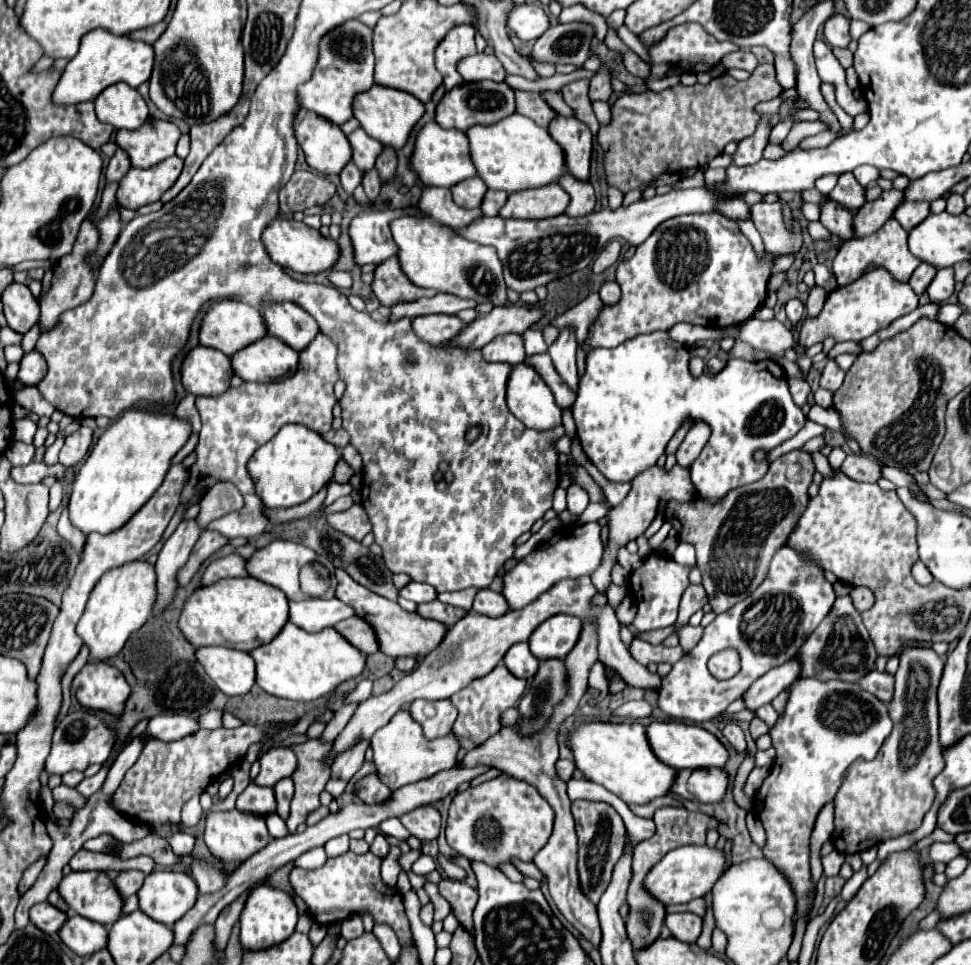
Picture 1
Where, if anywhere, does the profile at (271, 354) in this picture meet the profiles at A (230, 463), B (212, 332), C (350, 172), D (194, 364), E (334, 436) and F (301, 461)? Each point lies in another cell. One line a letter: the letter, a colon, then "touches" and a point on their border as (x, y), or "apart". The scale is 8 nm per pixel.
A: touches (280, 378)
B: touches (249, 345)
C: apart
D: touches (231, 365)
E: apart
F: apart

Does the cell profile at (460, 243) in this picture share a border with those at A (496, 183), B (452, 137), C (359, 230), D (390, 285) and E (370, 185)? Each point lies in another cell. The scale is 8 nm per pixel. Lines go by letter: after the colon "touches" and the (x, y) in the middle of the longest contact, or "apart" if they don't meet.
A: apart
B: apart
C: touches (391, 231)
D: touches (412, 281)
E: apart

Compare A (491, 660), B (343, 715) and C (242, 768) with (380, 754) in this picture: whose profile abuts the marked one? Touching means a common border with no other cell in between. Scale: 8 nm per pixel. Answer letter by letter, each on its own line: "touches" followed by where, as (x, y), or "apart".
A: touches (387, 723)
B: apart
C: apart

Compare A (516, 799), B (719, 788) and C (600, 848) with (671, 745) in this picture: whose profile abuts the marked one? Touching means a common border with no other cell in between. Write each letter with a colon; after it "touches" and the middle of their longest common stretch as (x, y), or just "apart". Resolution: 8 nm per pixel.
A: apart
B: touches (700, 768)
C: apart

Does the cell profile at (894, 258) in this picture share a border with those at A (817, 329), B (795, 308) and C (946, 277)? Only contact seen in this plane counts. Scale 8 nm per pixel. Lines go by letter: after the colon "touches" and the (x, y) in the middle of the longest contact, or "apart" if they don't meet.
A: touches (891, 274)
B: apart
C: apart

